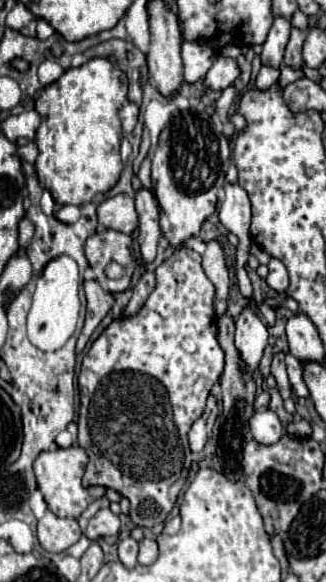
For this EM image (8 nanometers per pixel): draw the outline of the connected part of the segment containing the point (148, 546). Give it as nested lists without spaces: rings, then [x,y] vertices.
[[[143,538],[139,542],[139,564],[143,566],[153,564],[157,560],[157,554],[159,554],[159,546],[153,538]]]

